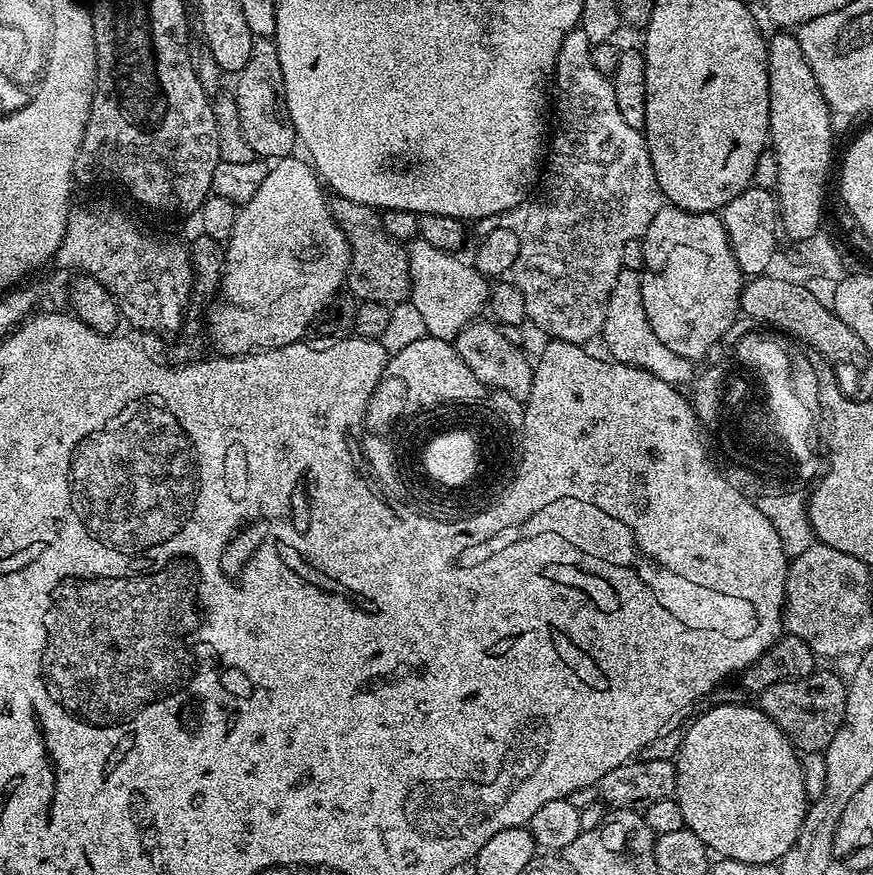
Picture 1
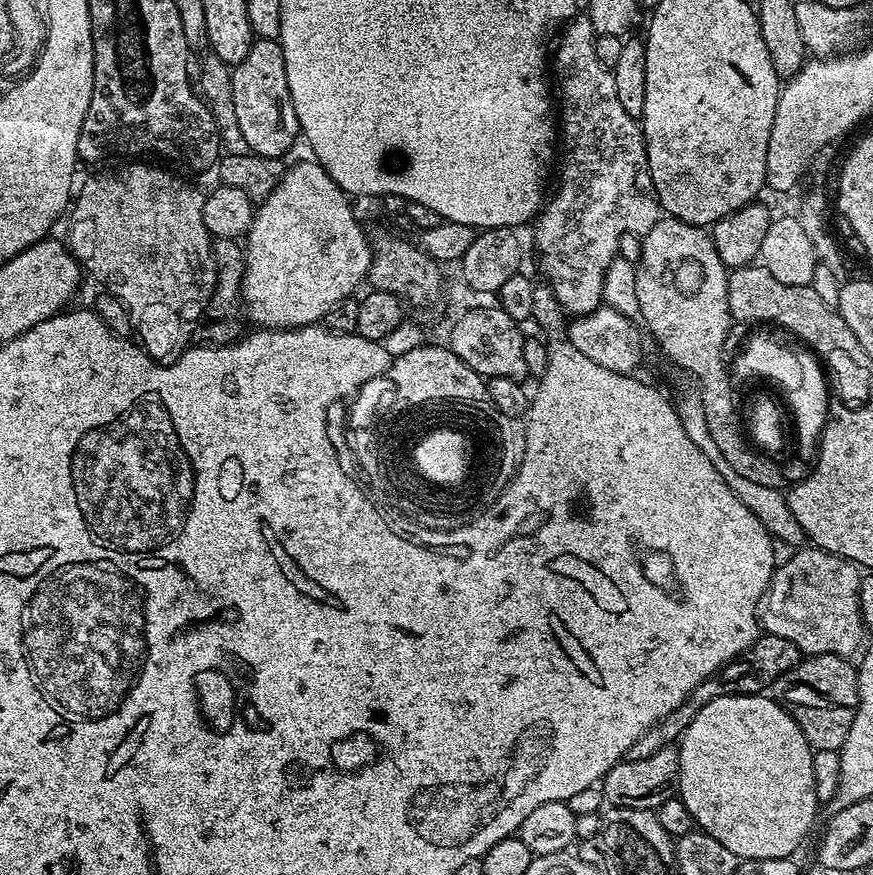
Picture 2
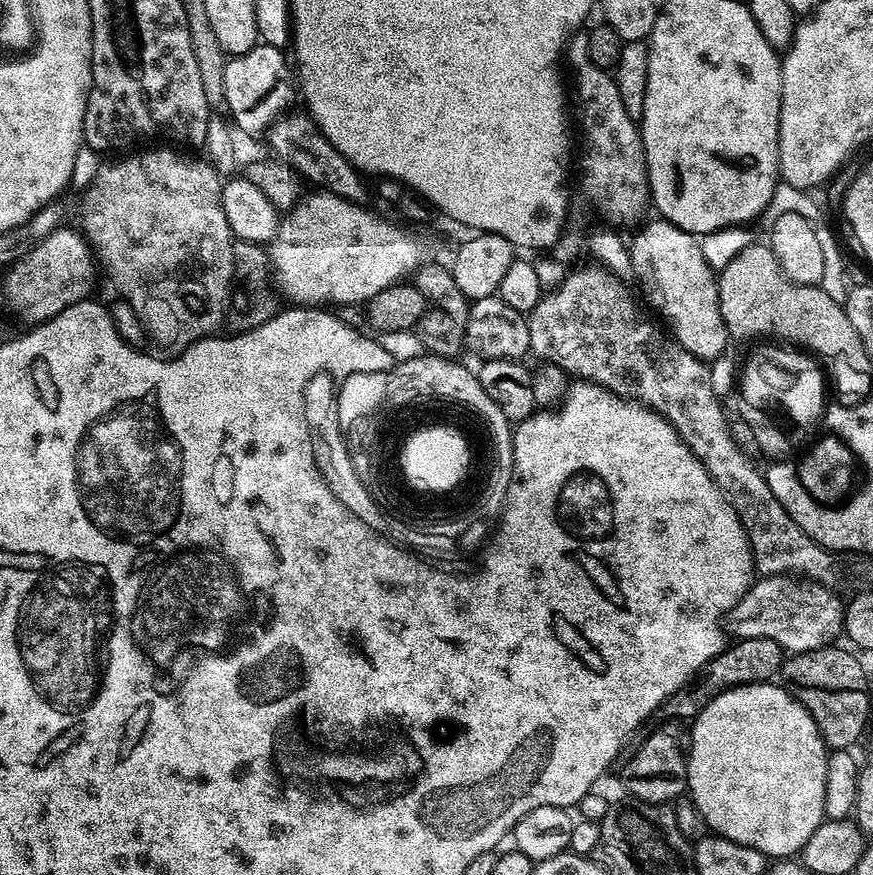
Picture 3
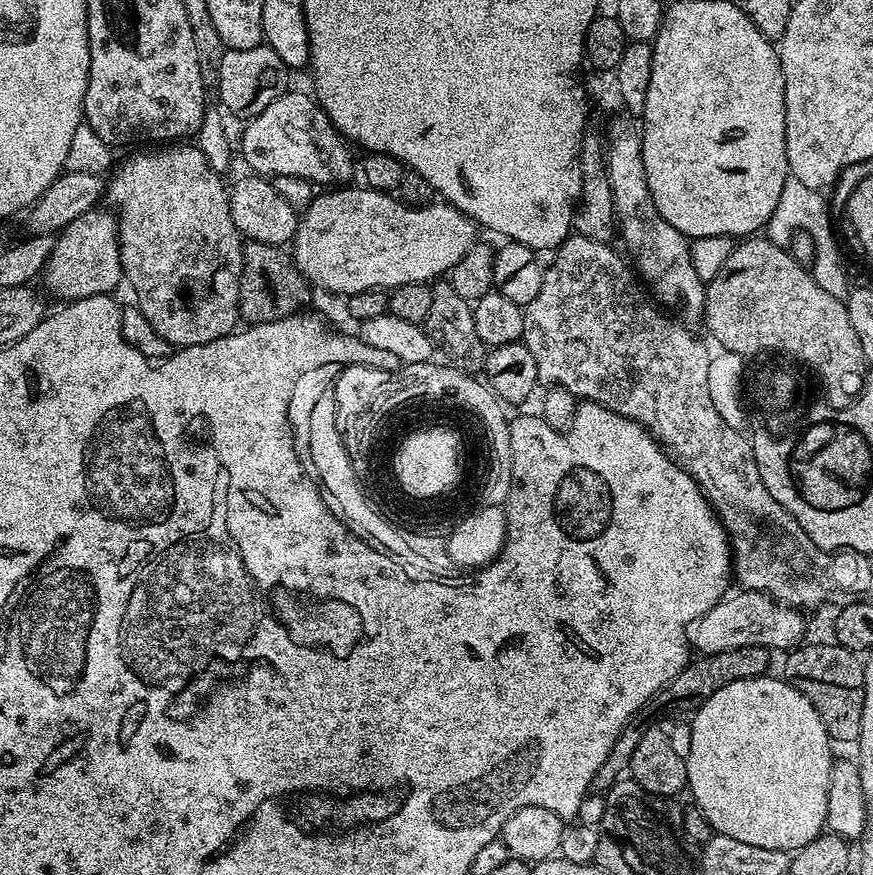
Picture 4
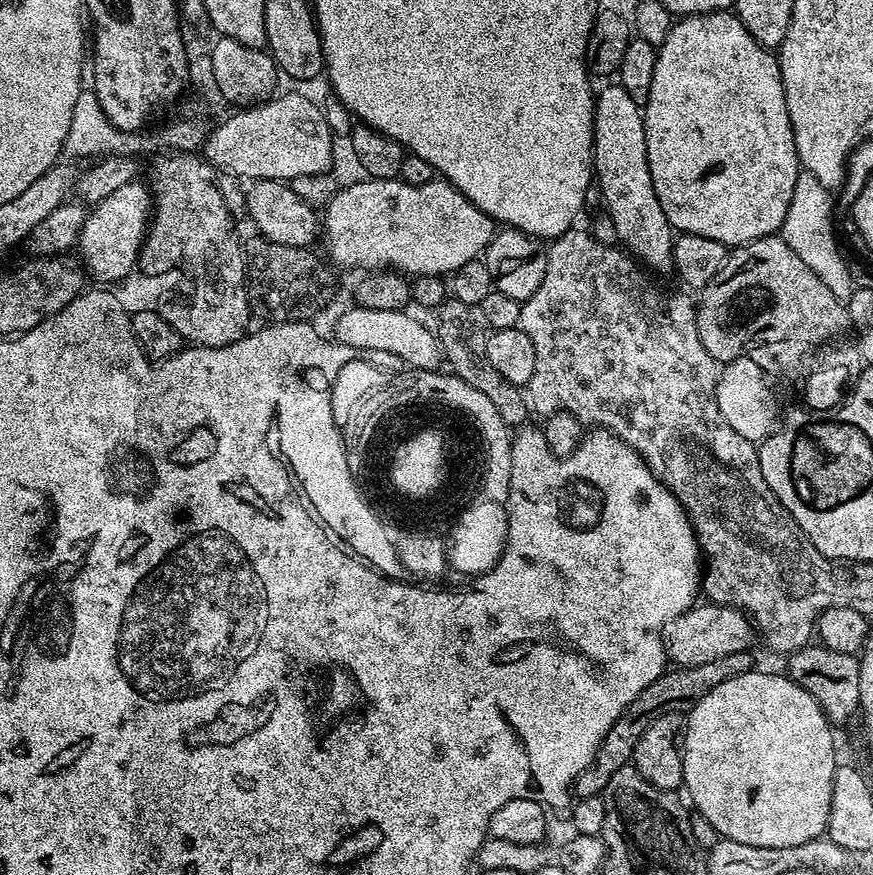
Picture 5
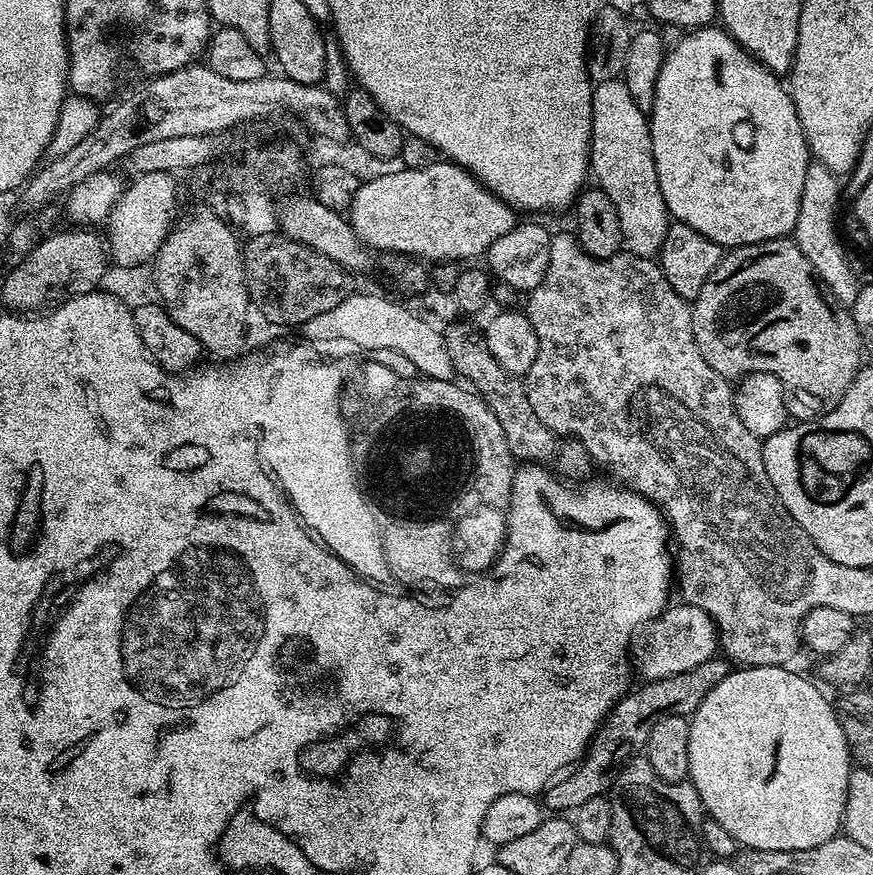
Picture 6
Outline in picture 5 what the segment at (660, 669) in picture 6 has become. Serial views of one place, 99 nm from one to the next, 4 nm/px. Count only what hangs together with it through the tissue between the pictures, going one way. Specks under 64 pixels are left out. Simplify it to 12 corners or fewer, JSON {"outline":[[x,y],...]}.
{"outline":[[711,602],[662,629],[673,665],[697,668],[743,652],[745,613]]}

